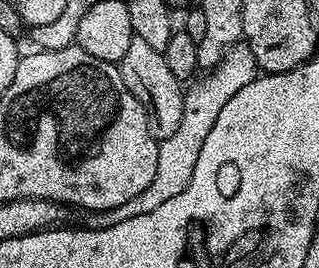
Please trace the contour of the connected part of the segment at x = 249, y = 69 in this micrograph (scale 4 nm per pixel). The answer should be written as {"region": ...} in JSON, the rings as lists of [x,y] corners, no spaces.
{"region":[[[239,44],[233,46],[222,57],[218,66],[202,76],[206,78],[199,77],[185,91],[184,116],[180,116],[180,128],[176,128],[172,136],[159,141],[156,176],[152,176],[152,184],[148,184],[148,188],[144,188],[140,196],[132,196],[128,204],[120,204],[111,210],[101,211],[99,218],[102,219],[97,220],[97,228],[120,224],[120,220],[132,220],[132,216],[144,216],[144,212],[152,212],[152,208],[160,208],[160,204],[172,200],[172,196],[180,196],[180,192],[188,188],[188,180],[192,180],[196,172],[196,159],[200,156],[200,148],[204,148],[204,140],[208,132],[212,132],[212,124],[216,124],[216,116],[220,116],[224,104],[228,104],[228,100],[232,100],[232,96],[236,96],[236,92],[240,92],[244,84],[252,84],[252,80],[259,77],[259,74],[256,56],[252,56],[249,46]]]}

